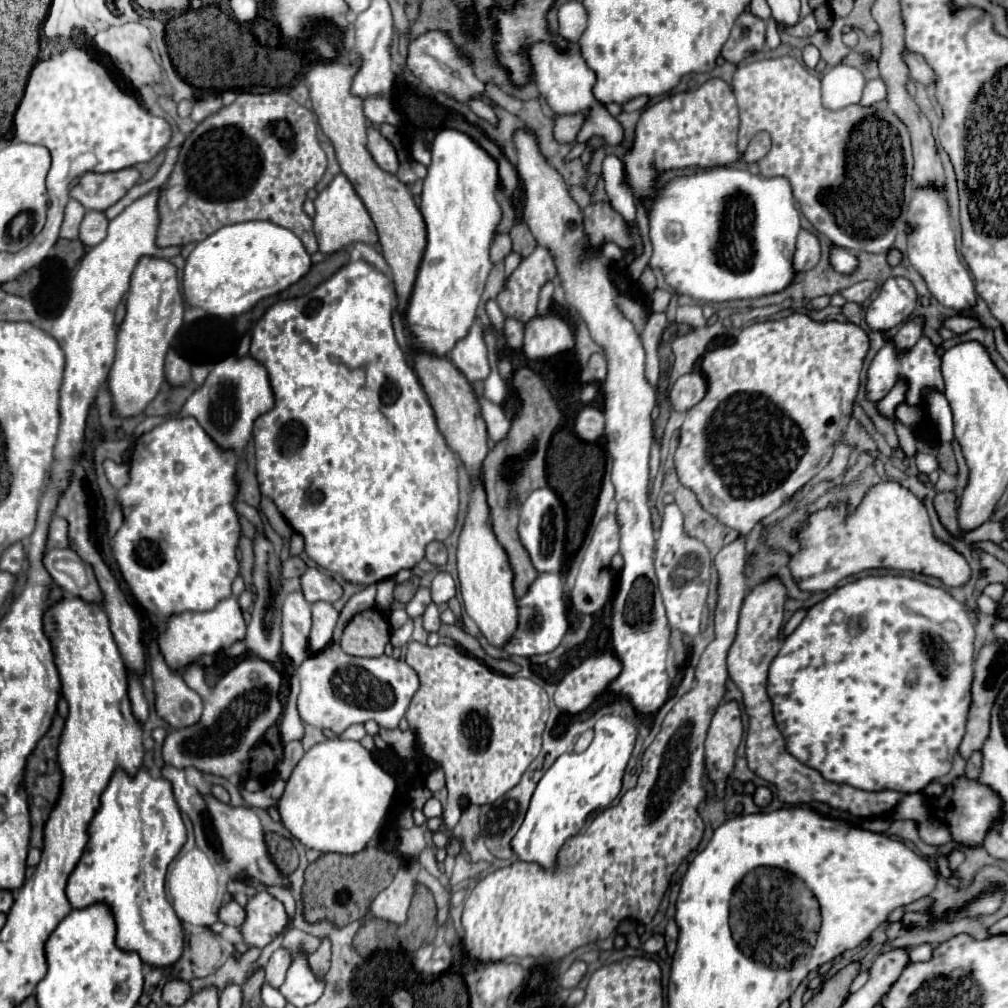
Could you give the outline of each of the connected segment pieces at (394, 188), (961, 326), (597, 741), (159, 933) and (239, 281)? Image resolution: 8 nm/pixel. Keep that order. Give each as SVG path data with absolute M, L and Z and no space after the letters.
M341 58L329 64L313 62L309 72L305 74L305 80L311 90L311 102L319 118L321 130L333 142L337 162L343 174L355 186L357 196L363 200L371 220L375 222L383 256L391 268L391 276L395 282L399 308L403 312L407 306L407 298L411 294L413 282L415 282L415 274L417 274L423 250L425 250L425 222L419 208L415 206L415 200L407 184L403 184L395 174L389 174L377 168L373 156L367 150L367 120L363 114L363 100L357 96L351 96L349 92L351 78L357 72L357 68L359 64L347 64Z
M953 316L953 318L945 318L943 320L943 326L957 332L957 334L963 334L971 328L983 328L983 324L977 320L977 318L971 318L971 316Z
M603 716L597 720L595 738L585 752L563 754L553 762L553 766L539 780L525 820L511 840L511 848L519 860L535 862L543 870L557 868L557 854L565 840L581 830L591 812L607 808L617 798L639 722L641 716L635 716L633 722L621 716Z
M117 770L101 794L101 806L89 824L89 842L67 882L67 898L75 910L105 902L115 918L115 944L137 952L153 968L173 966L181 958L183 926L165 898L169 862L187 840L185 824L171 784L139 770L135 778Z
M261 220L231 224L231 226L223 226L221 230L199 242L195 250L189 254L183 270L183 292L191 306L199 306L205 312L211 312L219 318L233 318L253 308L261 298L273 296L285 290L287 286L295 284L299 278L303 278L309 272L309 266L311 266L311 258L305 252L301 240L291 230Z

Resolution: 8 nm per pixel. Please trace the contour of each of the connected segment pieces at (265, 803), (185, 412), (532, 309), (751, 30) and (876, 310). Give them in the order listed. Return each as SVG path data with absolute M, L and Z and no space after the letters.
M240 787L241 796L247 802L247 806L255 806L255 808L269 808L269 806L277 806L277 802L273 802L271 798L267 798L263 792L247 792L244 787Z
M227 356L213 366L203 386L199 386L185 400L185 404L175 416L177 418L193 416L221 450L233 450L241 454L253 436L255 420L273 410L273 406L275 406L275 396L269 384L267 368L253 356L243 356L243 358Z
M537 246L513 270L497 296L497 304L505 318L527 324L537 314L539 290L547 280L555 280L555 264L547 248Z
M743 12L735 20L731 36L723 46L721 56L725 58L725 62L739 64L745 58L761 52L765 44L765 28L767 24L761 18L753 16L751 12Z
M889 278L879 296L867 308L867 324L873 330L887 330L901 324L915 308L915 288L907 278Z

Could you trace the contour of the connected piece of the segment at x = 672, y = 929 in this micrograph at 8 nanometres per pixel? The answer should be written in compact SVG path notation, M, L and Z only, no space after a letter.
M669 920L669 924L667 924L665 942L667 942L667 954L673 956L675 954L675 944L677 944L677 926L675 926L673 920Z

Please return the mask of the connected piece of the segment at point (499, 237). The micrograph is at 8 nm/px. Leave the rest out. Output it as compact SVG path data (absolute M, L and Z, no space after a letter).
M495 234L491 242L491 260L501 262L511 252L511 238L509 234Z

